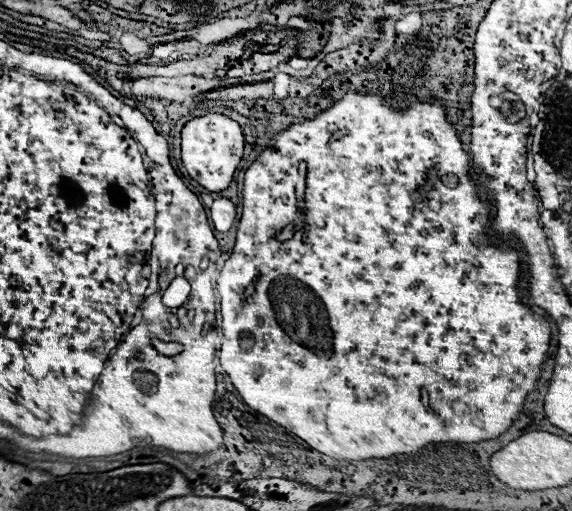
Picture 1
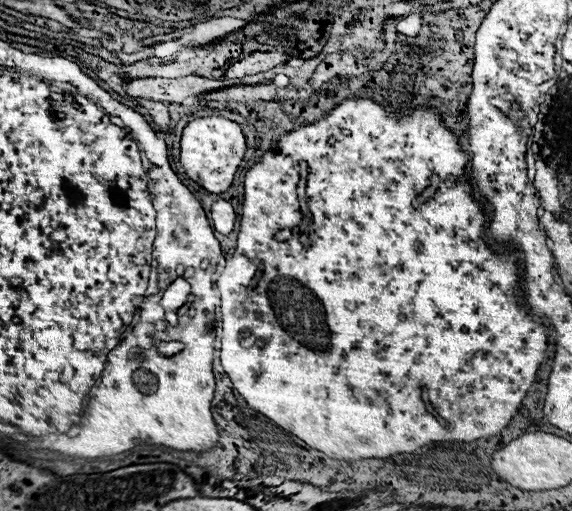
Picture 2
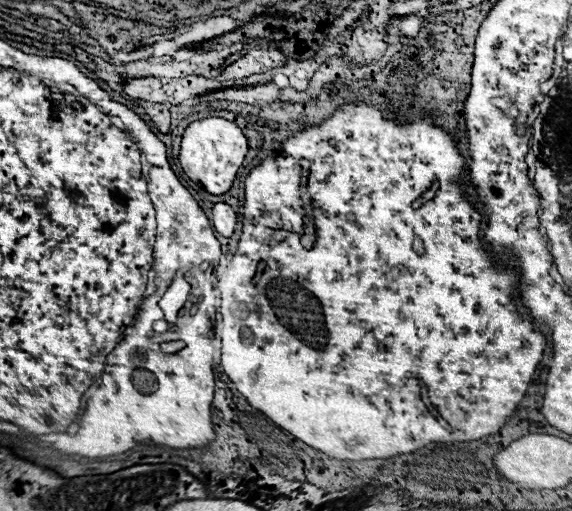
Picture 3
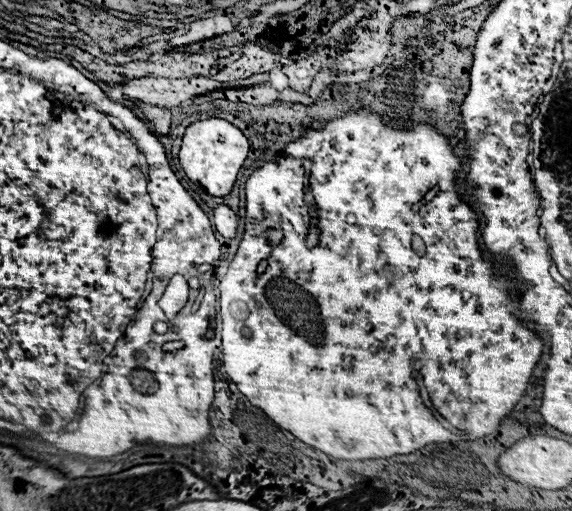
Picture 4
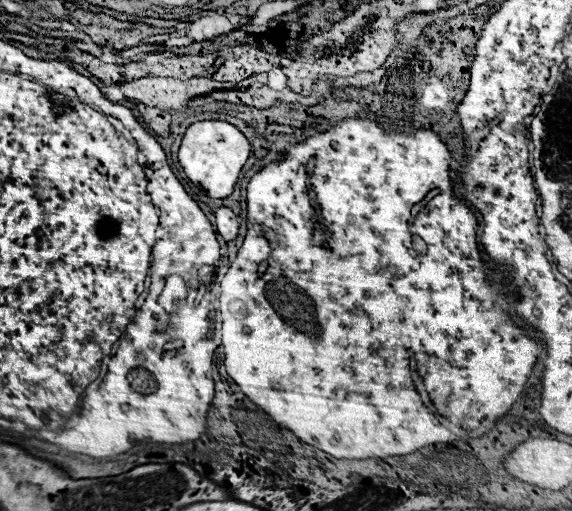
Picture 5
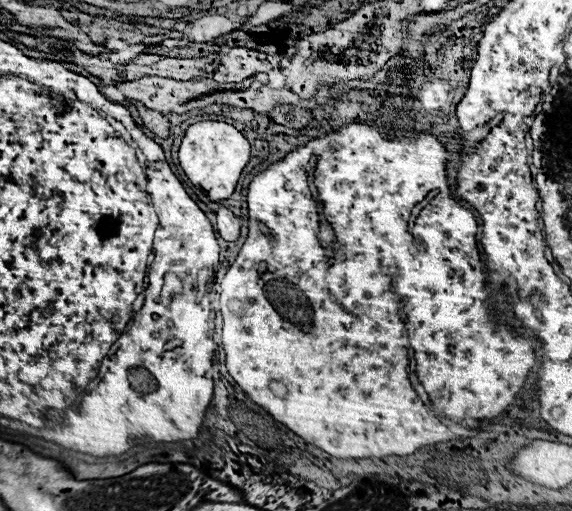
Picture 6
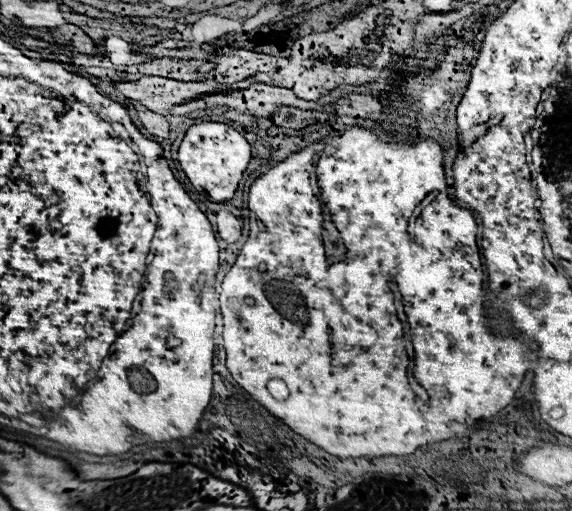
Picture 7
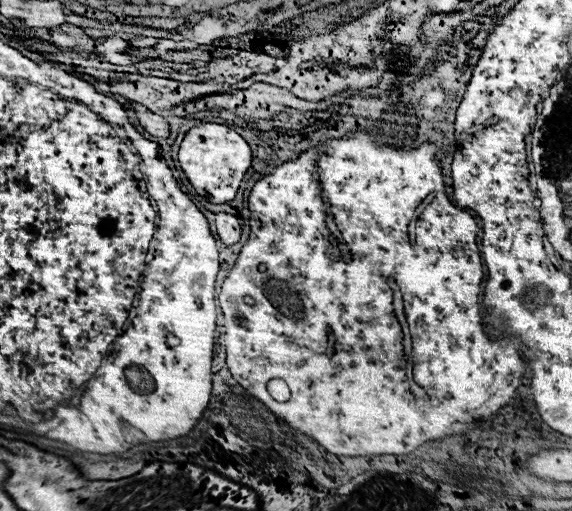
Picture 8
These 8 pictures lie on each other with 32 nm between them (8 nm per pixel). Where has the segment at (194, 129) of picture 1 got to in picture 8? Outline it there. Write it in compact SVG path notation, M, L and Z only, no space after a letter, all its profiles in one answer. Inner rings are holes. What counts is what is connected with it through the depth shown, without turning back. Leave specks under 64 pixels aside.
M206 122L206 124L198 124L188 130L180 146L178 160L180 160L180 166L186 178L196 188L198 194L206 196L206 200L212 204L224 204L224 202L234 200L236 190L246 170L250 168L252 154L250 154L248 142L238 132L234 132L232 128L224 124Z

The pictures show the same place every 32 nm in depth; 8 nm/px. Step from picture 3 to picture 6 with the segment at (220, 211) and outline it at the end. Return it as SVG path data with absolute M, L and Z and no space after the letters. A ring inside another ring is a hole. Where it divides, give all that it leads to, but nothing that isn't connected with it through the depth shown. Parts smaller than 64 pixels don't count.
M220 208L216 212L216 216L218 216L216 218L216 230L218 230L218 234L224 240L228 240L228 242L238 240L238 236L240 236L240 220L228 208Z

